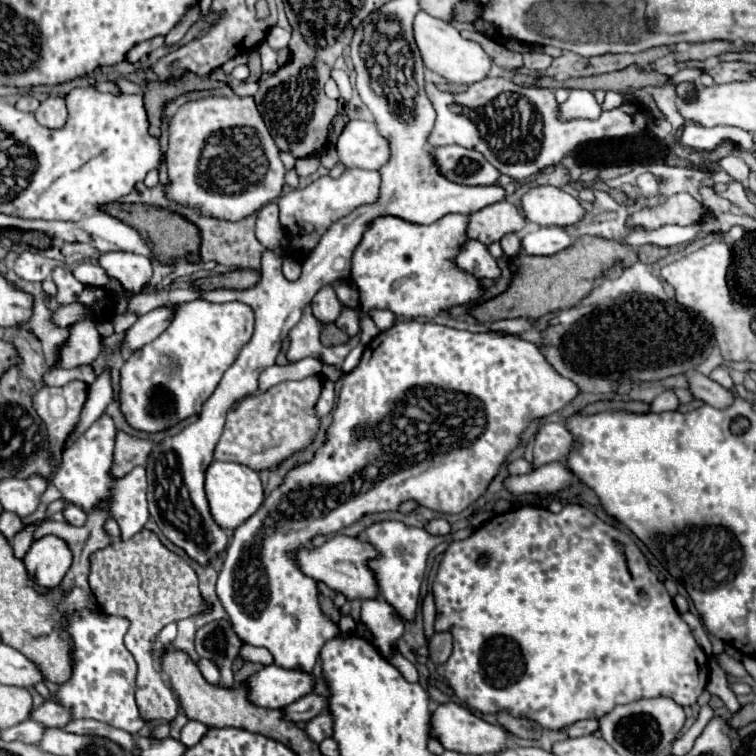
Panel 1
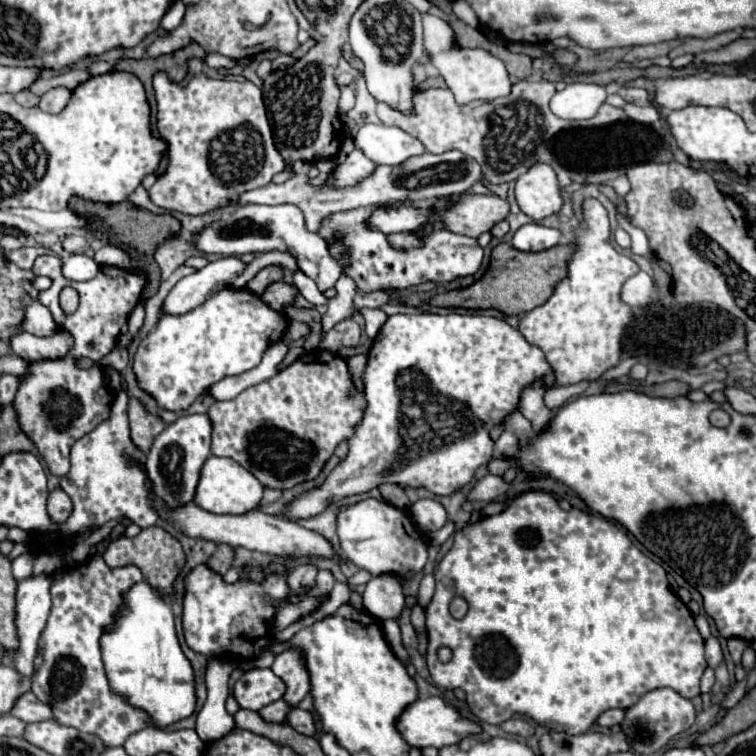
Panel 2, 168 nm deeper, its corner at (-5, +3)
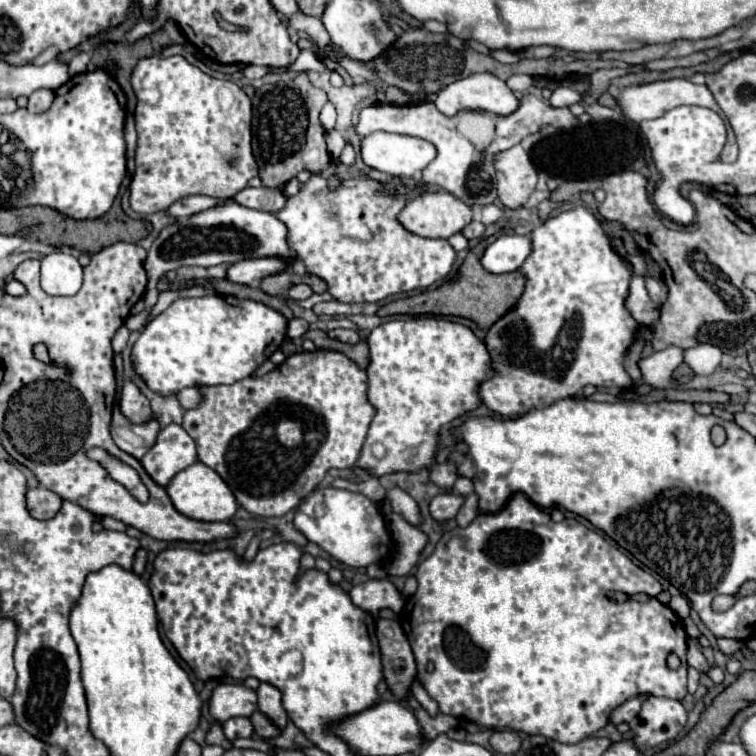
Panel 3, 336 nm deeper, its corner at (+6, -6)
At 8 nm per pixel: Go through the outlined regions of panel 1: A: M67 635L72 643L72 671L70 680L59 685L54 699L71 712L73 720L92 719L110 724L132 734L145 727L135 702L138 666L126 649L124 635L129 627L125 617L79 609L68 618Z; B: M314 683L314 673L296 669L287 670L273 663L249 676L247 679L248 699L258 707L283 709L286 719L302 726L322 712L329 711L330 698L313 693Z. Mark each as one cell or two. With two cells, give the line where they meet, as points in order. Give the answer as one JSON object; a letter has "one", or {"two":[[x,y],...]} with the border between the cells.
{"A":"one","B":{"two":[[312,693],[303,695],[283,709]]}}

